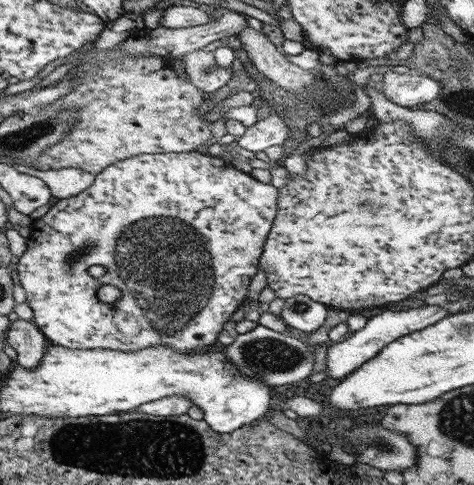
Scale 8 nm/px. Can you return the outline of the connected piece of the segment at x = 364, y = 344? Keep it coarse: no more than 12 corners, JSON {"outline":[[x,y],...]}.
{"outline":[[438,305],[385,310],[327,350],[327,379],[341,379],[391,341],[449,315]]}

